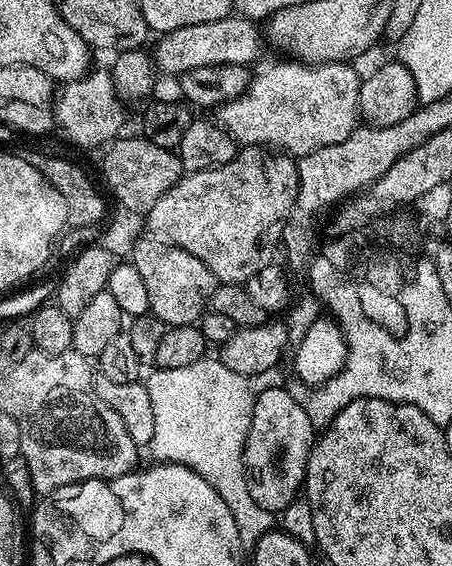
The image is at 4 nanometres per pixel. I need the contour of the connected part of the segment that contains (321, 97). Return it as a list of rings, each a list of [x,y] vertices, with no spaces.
[[[288,63],[292,65],[272,65],[265,73],[256,73],[253,76],[252,84],[238,99],[228,101],[226,104],[219,106],[218,124],[228,132],[241,146],[244,147],[279,147],[281,150],[287,151],[292,155],[307,155],[313,149],[321,149],[327,145],[334,143],[342,143],[342,139],[346,139],[358,128],[358,122],[361,120],[360,115],[360,83],[361,74],[356,74],[351,64],[348,63],[329,63],[327,65],[306,65],[303,63]]]

